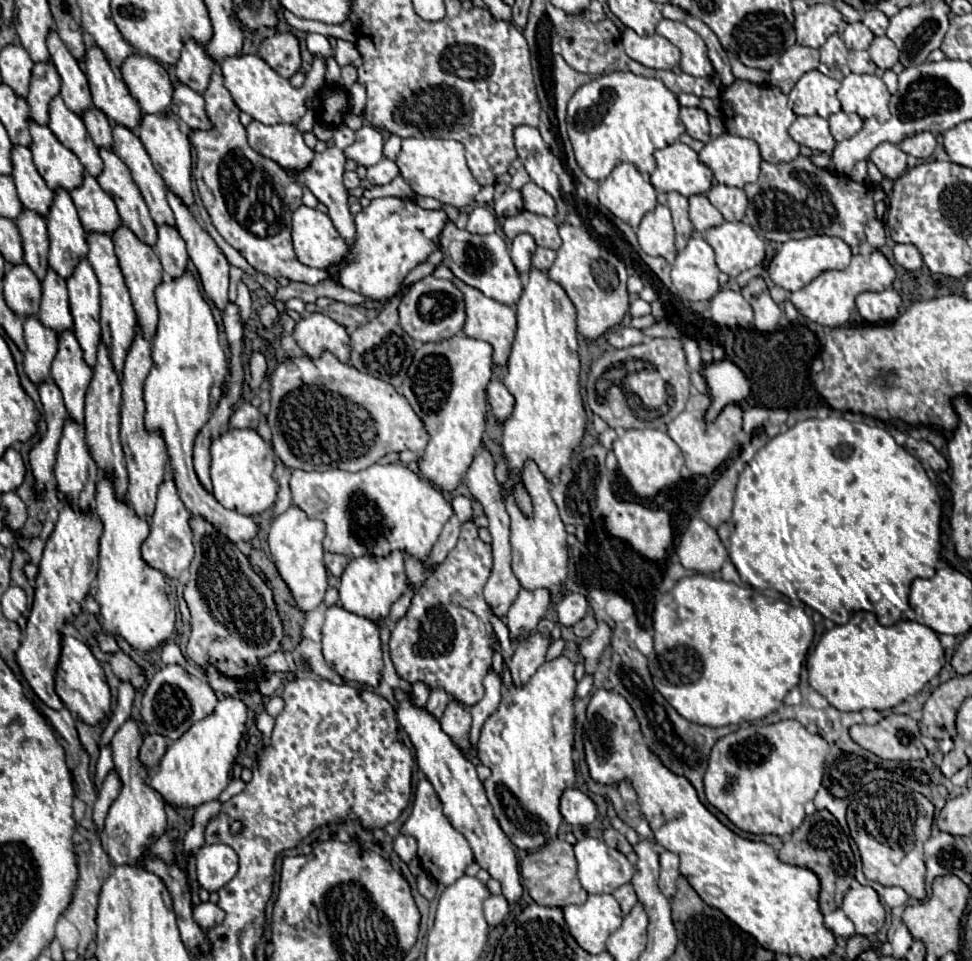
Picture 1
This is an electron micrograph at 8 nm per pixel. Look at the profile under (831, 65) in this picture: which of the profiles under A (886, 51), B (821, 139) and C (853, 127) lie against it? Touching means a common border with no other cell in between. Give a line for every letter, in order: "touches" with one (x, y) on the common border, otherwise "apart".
A: apart
B: apart
C: apart

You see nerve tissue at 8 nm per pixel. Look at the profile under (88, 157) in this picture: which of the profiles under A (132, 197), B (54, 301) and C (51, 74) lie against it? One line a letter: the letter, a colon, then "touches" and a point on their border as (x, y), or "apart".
A: touches (102, 163)
B: apart
C: touches (48, 109)

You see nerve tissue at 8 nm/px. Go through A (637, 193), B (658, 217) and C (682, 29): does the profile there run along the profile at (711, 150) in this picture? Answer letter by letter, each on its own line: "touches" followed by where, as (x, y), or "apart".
A: apart
B: apart
C: apart

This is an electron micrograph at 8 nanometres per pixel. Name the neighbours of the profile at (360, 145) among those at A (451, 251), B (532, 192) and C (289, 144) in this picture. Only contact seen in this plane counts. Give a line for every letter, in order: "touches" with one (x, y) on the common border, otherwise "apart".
A: apart
B: apart
C: apart

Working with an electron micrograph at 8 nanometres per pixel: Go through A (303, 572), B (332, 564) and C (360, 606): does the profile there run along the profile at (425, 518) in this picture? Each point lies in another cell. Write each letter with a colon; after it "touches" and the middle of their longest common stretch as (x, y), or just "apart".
A: touches (316, 519)
B: touches (337, 553)
C: touches (378, 556)

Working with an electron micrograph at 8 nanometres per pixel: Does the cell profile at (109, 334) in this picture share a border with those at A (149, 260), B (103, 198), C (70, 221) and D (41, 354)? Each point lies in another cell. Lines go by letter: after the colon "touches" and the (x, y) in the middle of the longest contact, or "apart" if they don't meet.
A: touches (124, 281)
B: touches (100, 233)
C: touches (88, 245)
D: apart

